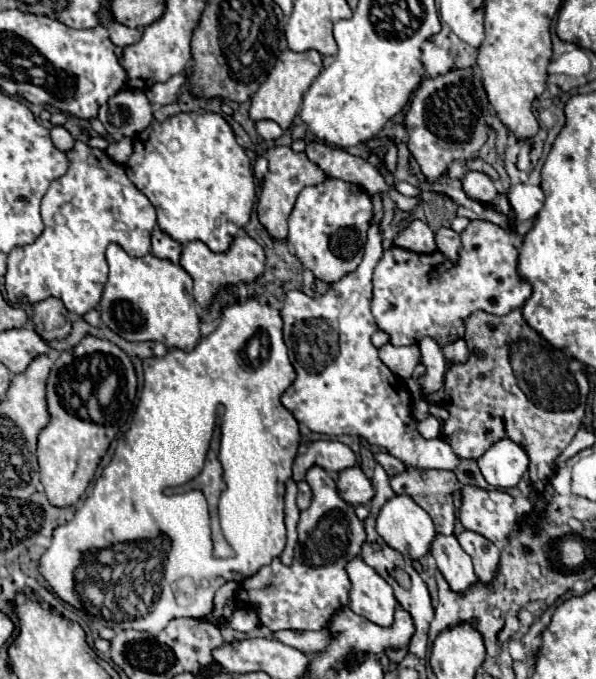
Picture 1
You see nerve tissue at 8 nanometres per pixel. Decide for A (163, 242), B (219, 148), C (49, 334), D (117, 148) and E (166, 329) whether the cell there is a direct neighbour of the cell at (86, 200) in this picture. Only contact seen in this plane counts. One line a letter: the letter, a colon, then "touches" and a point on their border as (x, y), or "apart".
A: touches (150, 238)
B: touches (142, 193)
C: touches (60, 301)
D: touches (113, 159)
E: touches (107, 264)

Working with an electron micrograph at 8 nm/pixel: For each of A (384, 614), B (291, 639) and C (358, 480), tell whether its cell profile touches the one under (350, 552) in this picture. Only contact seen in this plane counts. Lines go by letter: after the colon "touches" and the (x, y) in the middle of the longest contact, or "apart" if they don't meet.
A: touches (348, 577)
B: touches (299, 629)
C: touches (339, 493)

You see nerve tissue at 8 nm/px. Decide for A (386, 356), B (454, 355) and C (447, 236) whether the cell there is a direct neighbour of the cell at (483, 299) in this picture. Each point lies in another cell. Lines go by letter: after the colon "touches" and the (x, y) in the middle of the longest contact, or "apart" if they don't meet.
A: touches (402, 345)
B: touches (452, 342)
C: touches (458, 252)

